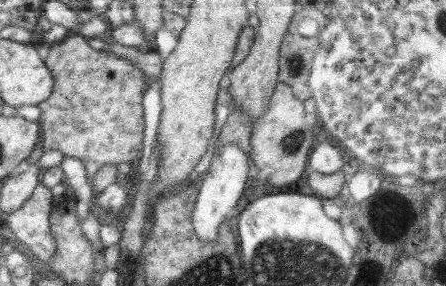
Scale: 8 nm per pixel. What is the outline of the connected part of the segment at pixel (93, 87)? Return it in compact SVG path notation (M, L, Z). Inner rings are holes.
M72 33L51 46L45 65L55 85L52 94L37 106L42 111L38 122L42 132L42 148L59 151L64 157L72 156L82 160L89 180L104 165L131 163L143 149L143 96L154 78L145 75L128 59L117 57L109 49L94 50L89 46L87 38Z

